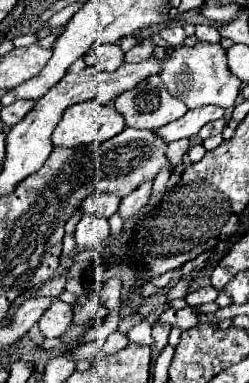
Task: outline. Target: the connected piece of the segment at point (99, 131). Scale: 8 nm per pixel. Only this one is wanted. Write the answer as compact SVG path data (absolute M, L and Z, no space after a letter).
M87 100L73 104L63 112L51 140L53 146L75 148L81 144L105 142L117 136L121 130L125 130L125 122L115 108Z

